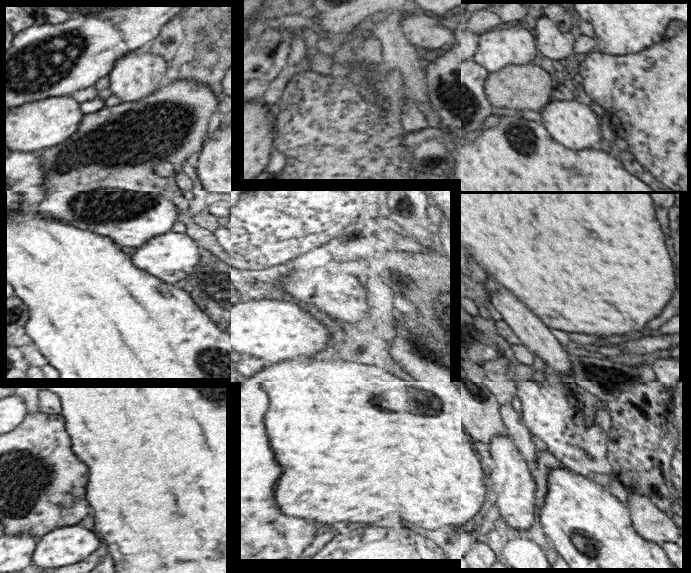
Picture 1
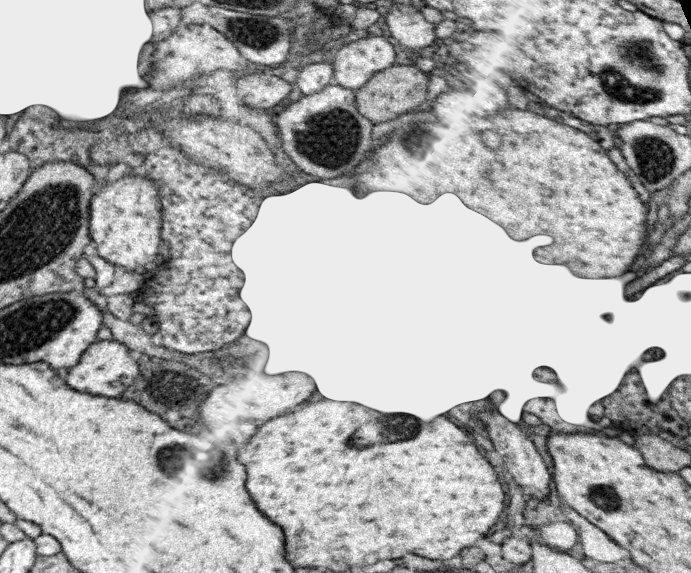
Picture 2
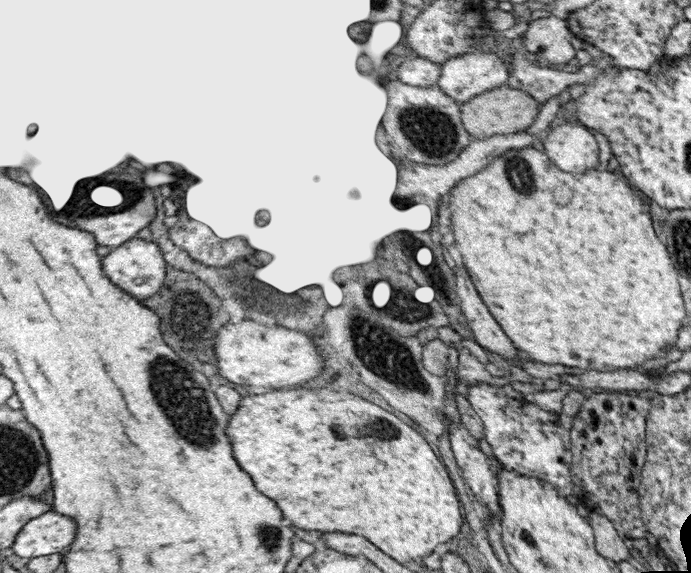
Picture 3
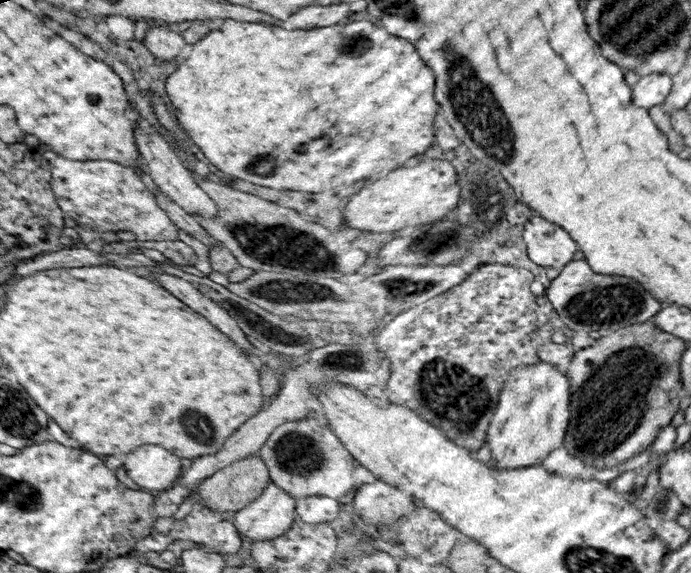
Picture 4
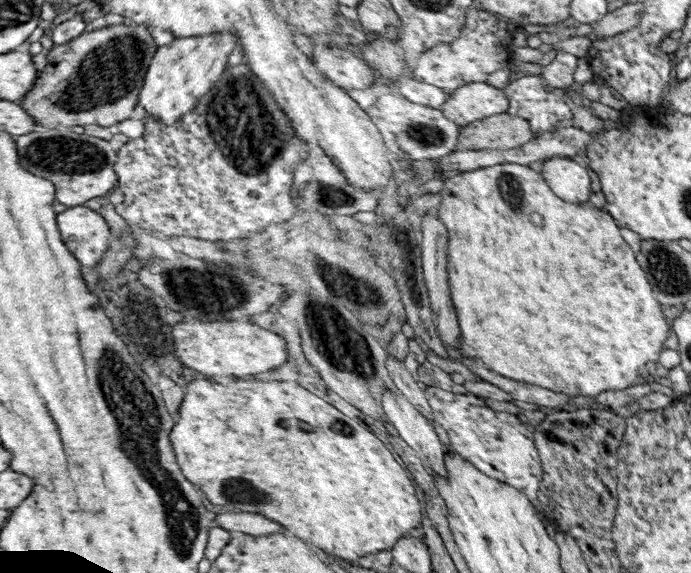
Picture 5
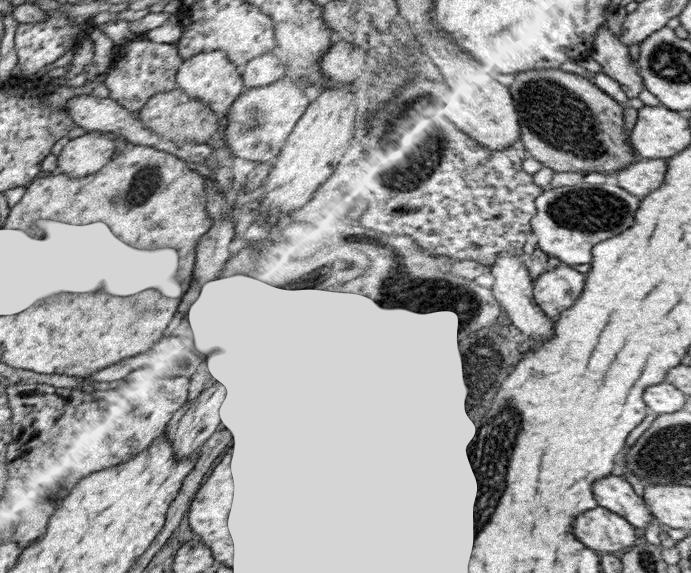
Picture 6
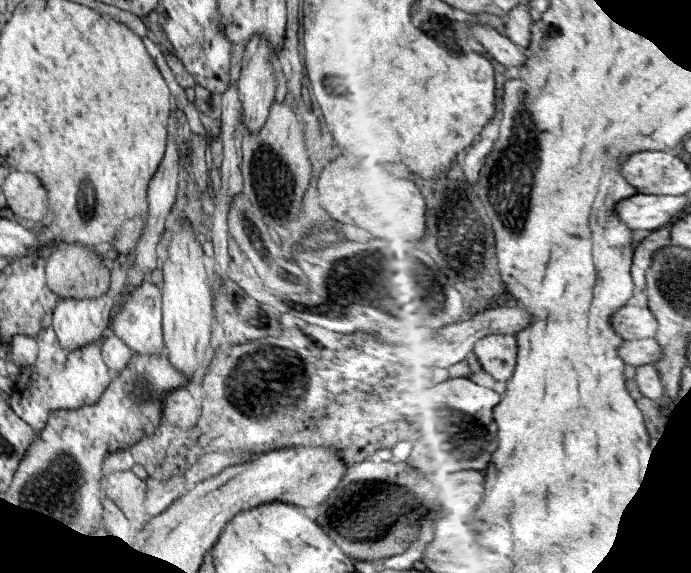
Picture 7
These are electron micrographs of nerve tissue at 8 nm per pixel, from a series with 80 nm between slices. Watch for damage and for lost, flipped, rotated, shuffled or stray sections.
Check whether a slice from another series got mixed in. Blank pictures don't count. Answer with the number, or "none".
none

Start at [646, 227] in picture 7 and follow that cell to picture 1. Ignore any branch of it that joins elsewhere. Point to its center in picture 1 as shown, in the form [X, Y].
[8, 554]

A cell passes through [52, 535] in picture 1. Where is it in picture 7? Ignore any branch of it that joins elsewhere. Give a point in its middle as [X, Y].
[657, 172]

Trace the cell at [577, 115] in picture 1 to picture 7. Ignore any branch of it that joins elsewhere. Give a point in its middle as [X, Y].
[25, 195]

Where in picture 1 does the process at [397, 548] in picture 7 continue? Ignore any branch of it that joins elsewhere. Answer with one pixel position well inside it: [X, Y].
[118, 148]

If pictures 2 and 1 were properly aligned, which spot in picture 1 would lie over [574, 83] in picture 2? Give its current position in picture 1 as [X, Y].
[668, 145]

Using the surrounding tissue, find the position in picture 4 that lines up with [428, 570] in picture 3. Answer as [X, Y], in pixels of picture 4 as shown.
[200, 27]

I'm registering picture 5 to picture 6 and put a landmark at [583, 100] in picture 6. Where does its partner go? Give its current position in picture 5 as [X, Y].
[88, 52]

